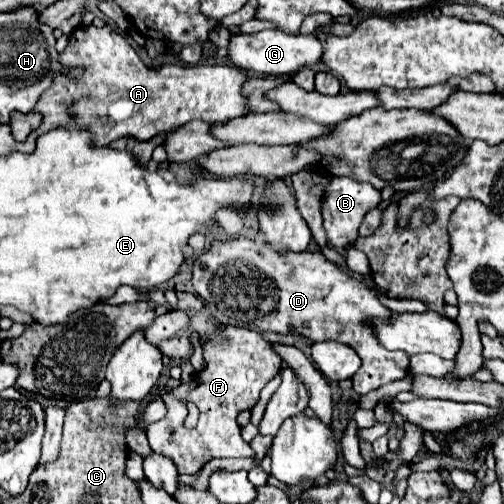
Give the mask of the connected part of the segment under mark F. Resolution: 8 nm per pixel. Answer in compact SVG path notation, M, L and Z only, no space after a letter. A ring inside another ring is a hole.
M225 324L221 336L229 340L225 346L213 346L211 338L207 338L207 366L201 370L191 382L181 384L173 392L161 390L161 398L165 400L169 412L163 420L147 426L147 438L153 452L171 458L177 464L179 474L195 474L205 462L211 458L241 458L253 456L251 446L241 438L241 428L237 424L237 416L241 410L255 406L263 386L281 370L281 360L273 352L271 342L267 342L259 332ZM239 340L245 340L239 344ZM187 404L195 404L199 408L199 422L193 430L185 428Z

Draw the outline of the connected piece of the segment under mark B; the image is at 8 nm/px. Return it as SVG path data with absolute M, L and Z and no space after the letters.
M333 178L331 184L325 188L325 194L321 200L323 228L325 228L329 244L333 244L335 248L341 248L341 250L351 248L351 244L359 238L359 226L363 222L363 216L369 210L377 208L379 202L381 202L381 194L373 186L351 180L351 178Z

